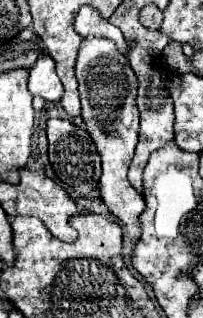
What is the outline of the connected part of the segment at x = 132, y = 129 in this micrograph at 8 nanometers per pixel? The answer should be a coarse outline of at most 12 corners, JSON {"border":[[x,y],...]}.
{"border":[[112,40],[76,60],[82,120],[102,158],[100,194],[136,244],[144,198],[126,174],[138,80]]}

